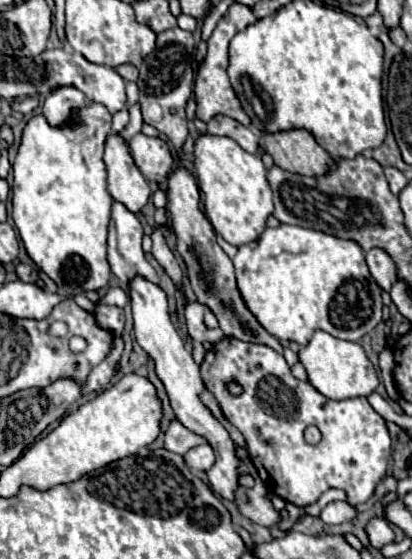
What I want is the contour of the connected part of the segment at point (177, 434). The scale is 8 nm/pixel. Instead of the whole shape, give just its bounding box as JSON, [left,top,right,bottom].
[164,421,207,455]

